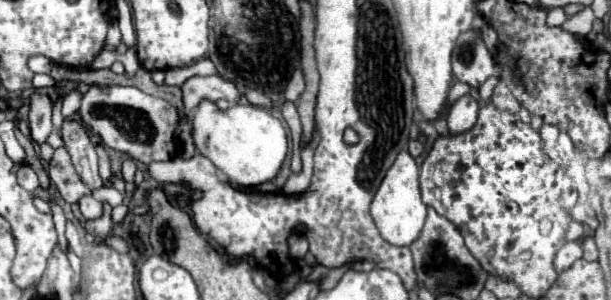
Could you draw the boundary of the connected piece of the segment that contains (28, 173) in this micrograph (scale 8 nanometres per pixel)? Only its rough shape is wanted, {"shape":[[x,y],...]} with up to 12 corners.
{"shape":[[28,165],[16,175],[19,185],[29,192],[40,186],[36,173]]}

